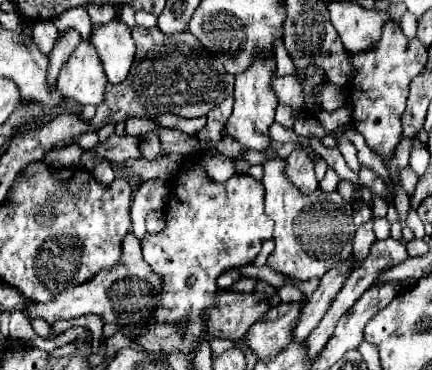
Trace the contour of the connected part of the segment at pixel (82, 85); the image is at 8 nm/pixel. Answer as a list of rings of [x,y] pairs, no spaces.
[[[86,40],[70,54],[66,66],[62,66],[58,76],[58,92],[66,102],[80,106],[98,106],[104,102],[104,88],[108,80],[94,46]]]

